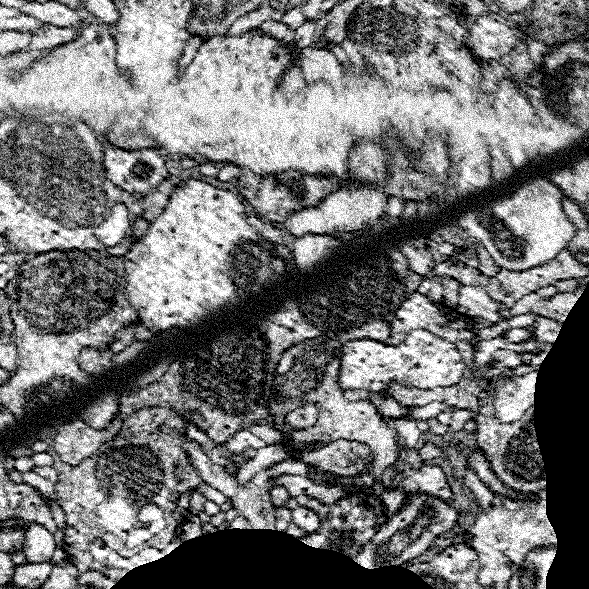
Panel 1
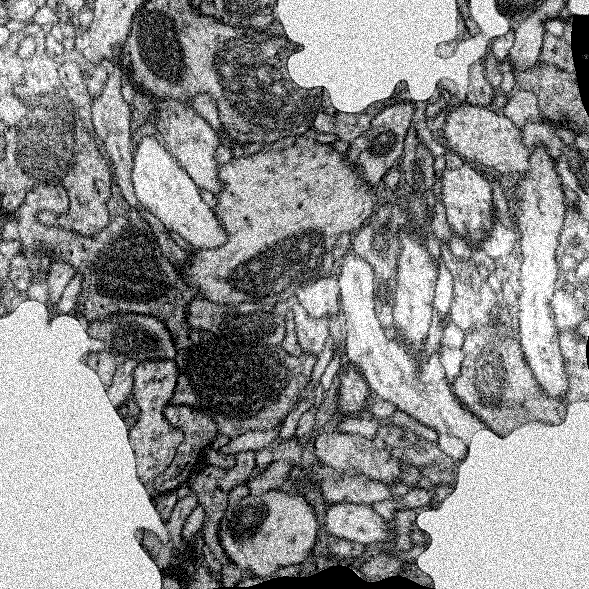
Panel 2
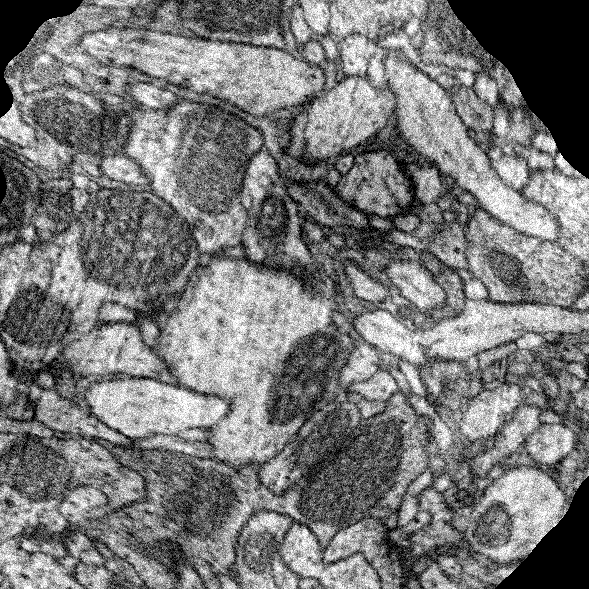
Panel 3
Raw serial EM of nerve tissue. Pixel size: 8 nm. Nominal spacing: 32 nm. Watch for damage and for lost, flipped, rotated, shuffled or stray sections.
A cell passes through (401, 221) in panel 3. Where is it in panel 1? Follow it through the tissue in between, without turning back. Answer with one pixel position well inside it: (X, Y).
(292, 80)

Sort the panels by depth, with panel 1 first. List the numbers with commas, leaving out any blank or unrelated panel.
1, 2, 3

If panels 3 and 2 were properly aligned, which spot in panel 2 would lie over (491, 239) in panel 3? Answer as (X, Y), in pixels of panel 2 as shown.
(499, 334)

